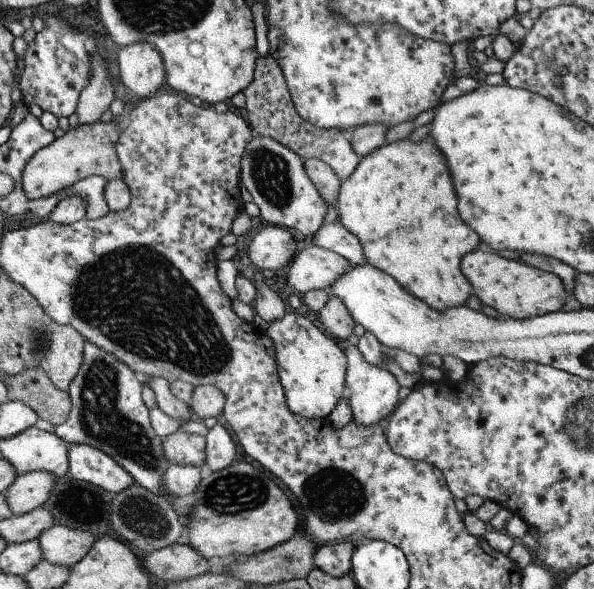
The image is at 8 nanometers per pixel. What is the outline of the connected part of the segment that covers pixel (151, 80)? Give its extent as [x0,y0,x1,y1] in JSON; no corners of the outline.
[118,43,167,99]

